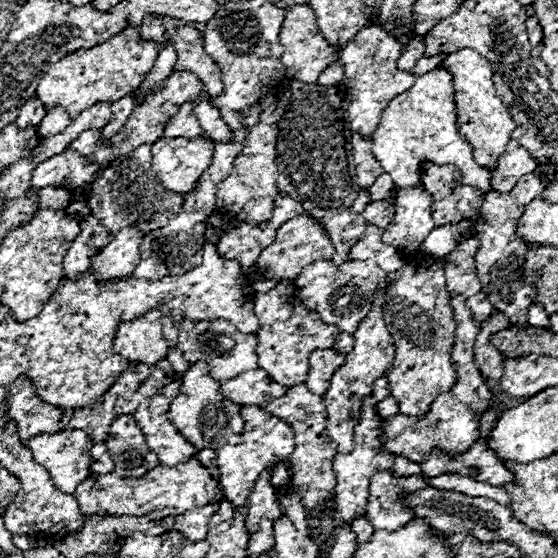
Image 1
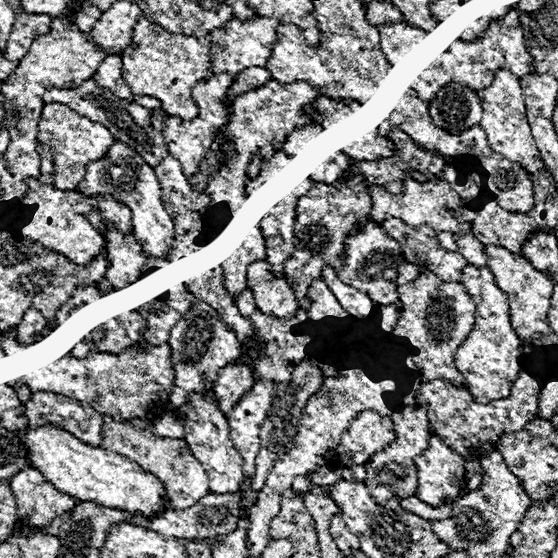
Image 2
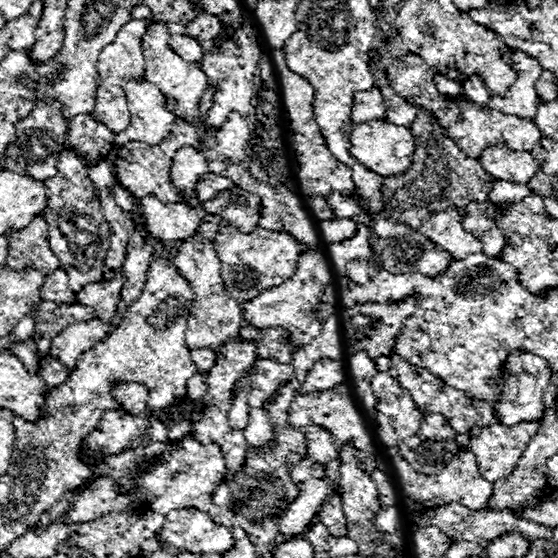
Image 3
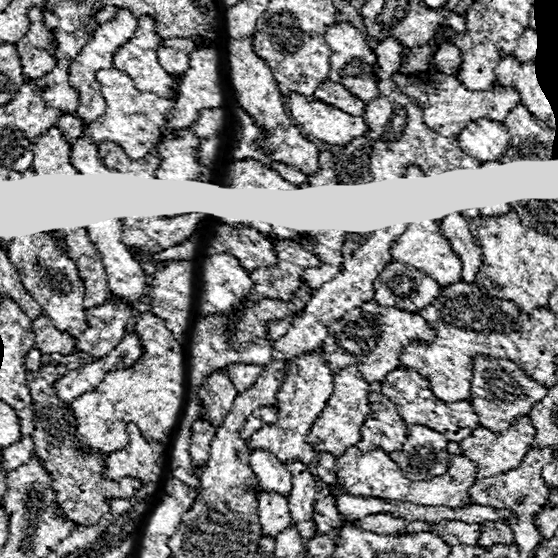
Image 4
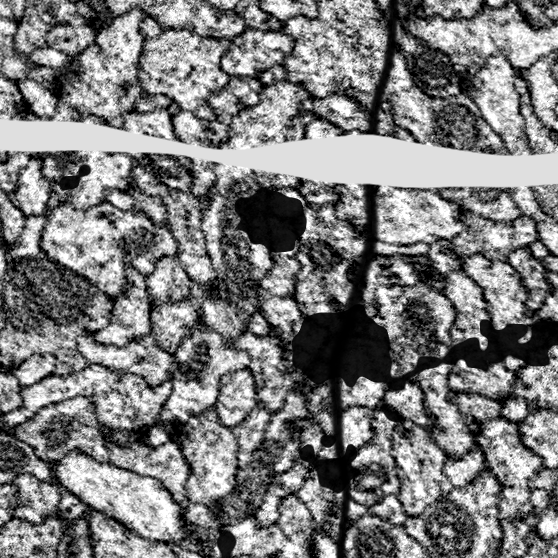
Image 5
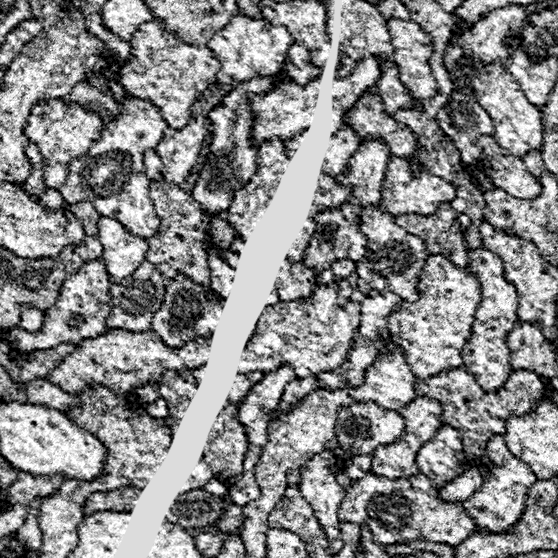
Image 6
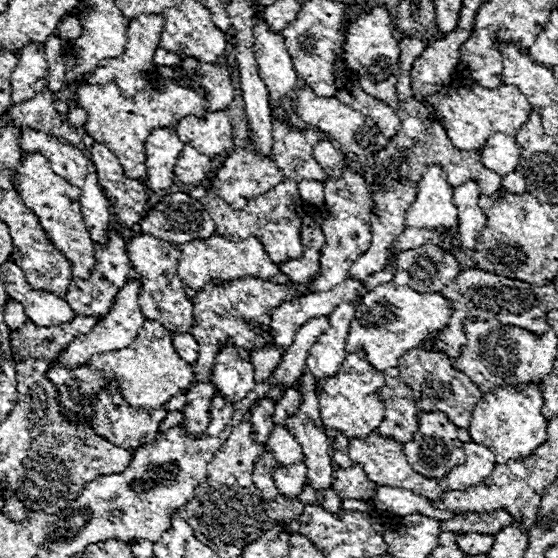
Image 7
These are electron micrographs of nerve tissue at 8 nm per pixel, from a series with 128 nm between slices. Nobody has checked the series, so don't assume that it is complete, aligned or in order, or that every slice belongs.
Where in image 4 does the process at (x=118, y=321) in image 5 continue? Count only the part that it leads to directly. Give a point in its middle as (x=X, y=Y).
(x=181, y=168)

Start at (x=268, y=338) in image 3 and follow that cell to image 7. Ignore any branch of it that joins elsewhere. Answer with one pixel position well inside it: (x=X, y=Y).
(x=266, y=359)

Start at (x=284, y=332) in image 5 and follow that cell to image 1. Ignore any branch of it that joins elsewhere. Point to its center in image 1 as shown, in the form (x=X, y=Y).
(x=301, y=241)

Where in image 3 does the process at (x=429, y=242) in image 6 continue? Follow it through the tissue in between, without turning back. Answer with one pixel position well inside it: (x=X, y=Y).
(x=441, y=176)

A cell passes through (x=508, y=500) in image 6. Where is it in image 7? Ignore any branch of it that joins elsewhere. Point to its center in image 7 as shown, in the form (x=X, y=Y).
(x=510, y=421)

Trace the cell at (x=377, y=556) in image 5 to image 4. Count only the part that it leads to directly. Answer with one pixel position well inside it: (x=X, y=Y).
(x=366, y=473)

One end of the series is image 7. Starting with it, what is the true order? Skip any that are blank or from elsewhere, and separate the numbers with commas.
7, 4, 3, 1, 6, 2, 5

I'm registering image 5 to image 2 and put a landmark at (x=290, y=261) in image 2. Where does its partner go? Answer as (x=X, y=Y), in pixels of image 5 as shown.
(x=299, y=267)

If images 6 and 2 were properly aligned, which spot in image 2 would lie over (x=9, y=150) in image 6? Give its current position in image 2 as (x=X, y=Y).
(x=17, y=147)

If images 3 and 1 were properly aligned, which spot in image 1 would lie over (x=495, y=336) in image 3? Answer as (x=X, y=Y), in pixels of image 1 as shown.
(x=71, y=341)

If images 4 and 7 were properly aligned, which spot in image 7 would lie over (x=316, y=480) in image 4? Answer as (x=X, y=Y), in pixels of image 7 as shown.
(x=332, y=466)

